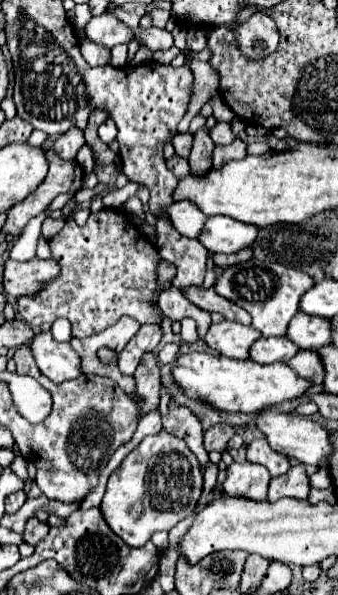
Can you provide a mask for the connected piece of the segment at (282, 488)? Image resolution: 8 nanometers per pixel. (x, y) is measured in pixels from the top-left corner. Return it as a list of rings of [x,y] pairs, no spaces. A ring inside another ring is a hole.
[[[293,465],[285,475],[279,475],[271,479],[267,501],[277,501],[281,497],[293,497],[293,499],[307,499],[309,495],[309,477],[305,473],[305,465]]]

